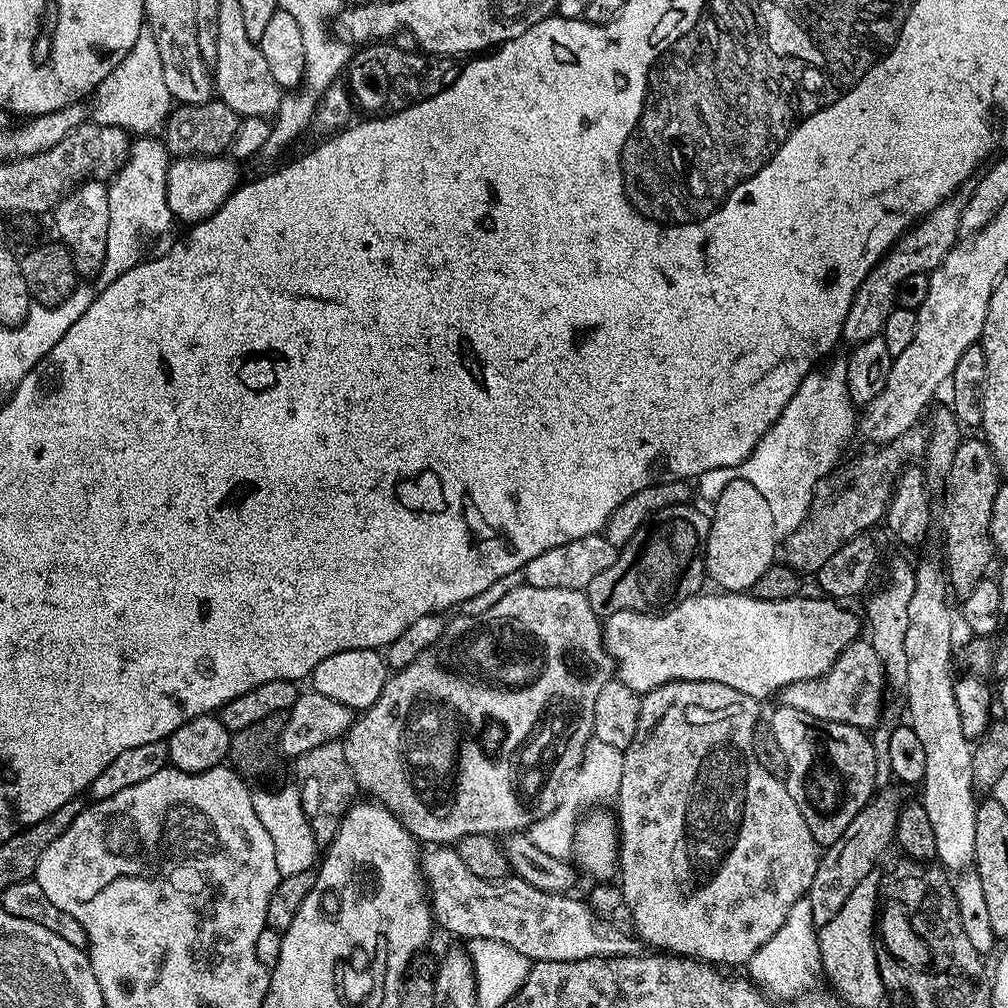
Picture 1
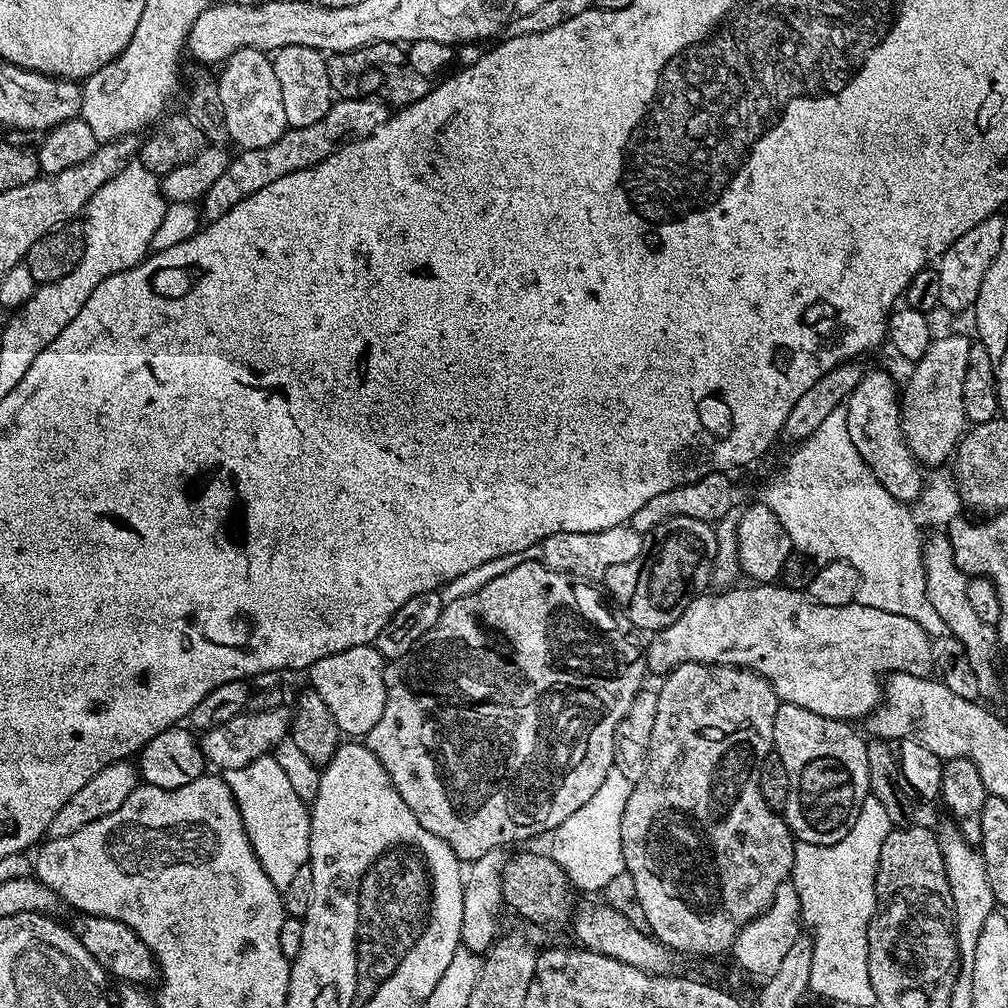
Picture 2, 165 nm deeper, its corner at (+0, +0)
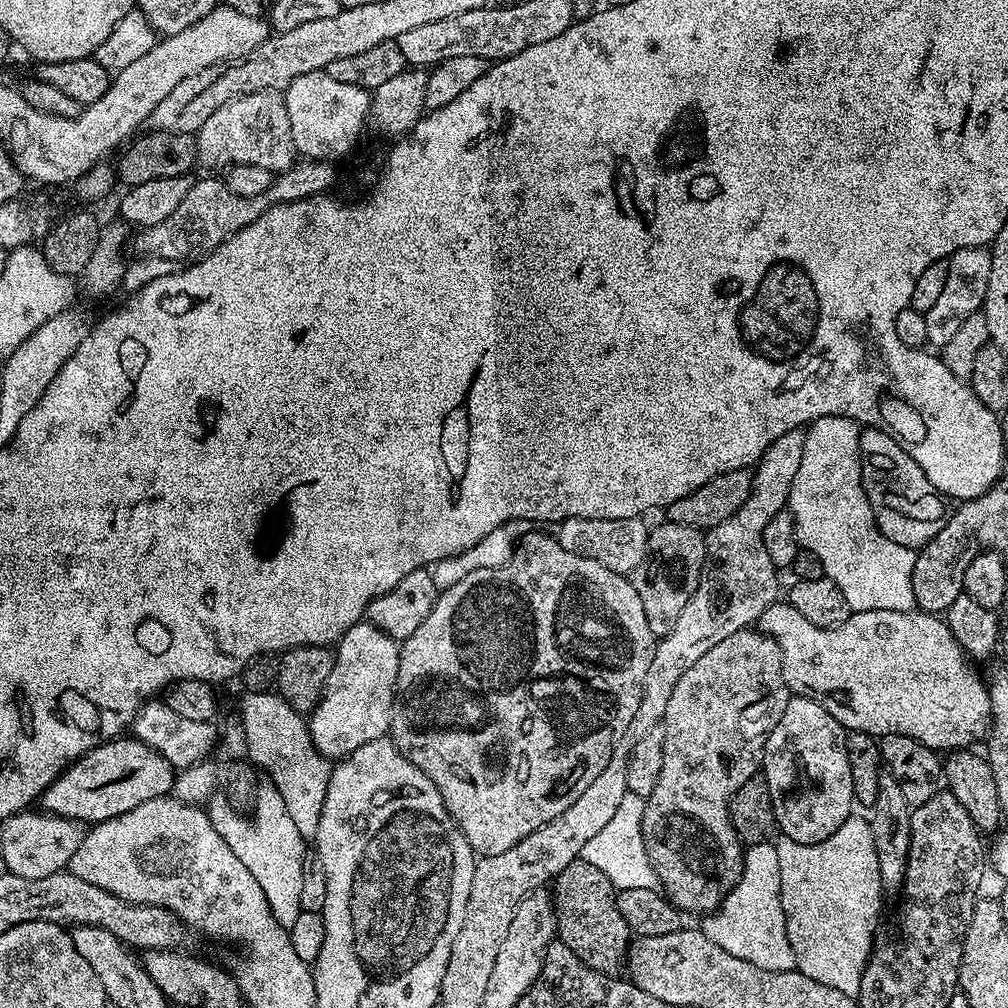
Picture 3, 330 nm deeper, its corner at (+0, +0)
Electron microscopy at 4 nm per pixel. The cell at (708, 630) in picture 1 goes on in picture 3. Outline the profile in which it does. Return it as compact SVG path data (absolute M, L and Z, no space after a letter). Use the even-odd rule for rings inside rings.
M777 602L760 615L758 628L759 631L765 632L770 638L774 638L774 642L778 642L778 646L782 650L784 681L789 693L816 700L839 724L843 724L845 729L853 732L868 732L877 738L889 736L890 734L902 734L922 742L927 748L964 750L969 746L976 746L979 740L981 743L987 737L992 727L990 694L988 693L985 677L983 675L980 677L972 669L975 667L970 663L968 657L965 656L962 646L956 641L954 634L950 634L950 626L947 619L941 618L939 615L919 610L911 612L903 612L902 610L866 610L865 612L852 612L848 620L838 626L823 628L822 626L814 626L814 622L810 622L803 614L798 614L798 610L794 610L792 604Z

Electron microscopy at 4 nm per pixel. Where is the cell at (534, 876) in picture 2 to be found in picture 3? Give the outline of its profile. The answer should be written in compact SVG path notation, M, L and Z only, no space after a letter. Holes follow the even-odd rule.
M584 859L570 862L554 881L556 933L559 943L570 946L586 966L599 972L616 974L625 967L633 932L618 910L618 889L597 867Z

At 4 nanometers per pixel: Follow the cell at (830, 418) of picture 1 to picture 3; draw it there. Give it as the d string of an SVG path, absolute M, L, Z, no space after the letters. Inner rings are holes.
M823 416L812 421L807 425L804 437L806 446L802 450L802 463L798 466L798 475L794 478L794 486L790 486L790 498L788 499L787 511L792 513L796 523L796 543L803 551L814 554L818 562L822 562L824 575L829 576L834 583L842 590L842 596L846 598L849 609L852 612L865 612L866 610L902 610L911 612L916 608L916 598L914 596L914 586L912 585L912 575L914 574L914 562L916 561L916 552L911 548L890 542L886 534L880 532L880 527L876 525L876 516L872 513L870 502L864 493L862 478L860 477L860 434L862 428L855 420L845 416Z

